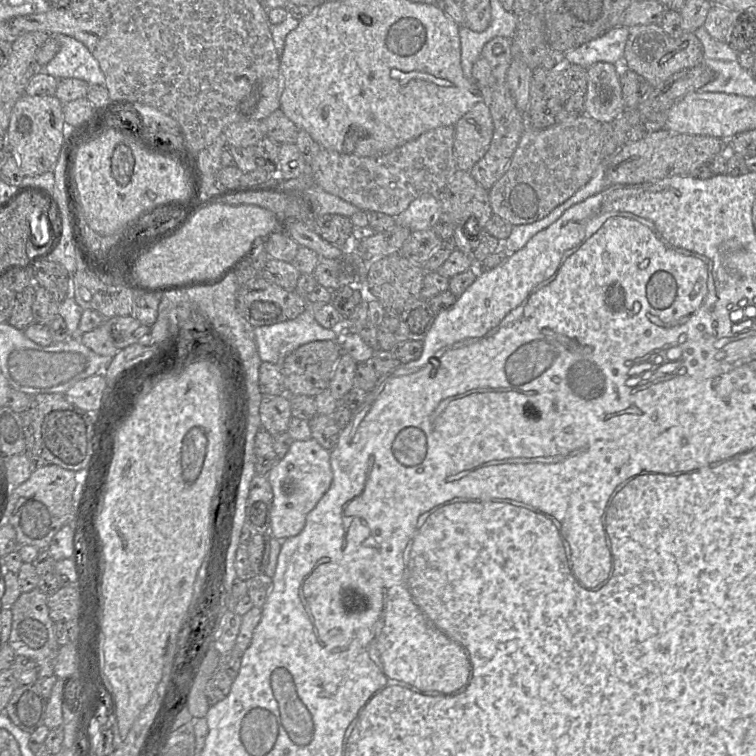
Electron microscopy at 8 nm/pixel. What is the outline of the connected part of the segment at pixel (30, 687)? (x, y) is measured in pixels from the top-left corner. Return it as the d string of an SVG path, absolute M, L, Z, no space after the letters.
M37 683L18 686L12 693L4 712L21 730L32 733L44 725L49 698L44 698Z

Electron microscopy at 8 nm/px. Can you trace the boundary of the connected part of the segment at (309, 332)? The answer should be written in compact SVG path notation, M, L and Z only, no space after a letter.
M307 303L307 308L295 319L284 322L254 327L255 341L262 362L281 364L284 357L303 344L319 340L341 340L343 336L341 329L326 329L322 327L314 318L312 307Z

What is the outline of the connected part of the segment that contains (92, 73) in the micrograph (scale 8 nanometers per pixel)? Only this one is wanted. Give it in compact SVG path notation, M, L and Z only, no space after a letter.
M51 34L60 45L54 58L43 70L57 79L76 78L89 85L106 87L105 75L98 61L88 48L73 37L64 34Z

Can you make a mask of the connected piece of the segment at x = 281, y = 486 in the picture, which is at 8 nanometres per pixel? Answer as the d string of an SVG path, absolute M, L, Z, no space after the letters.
M313 438L293 441L287 454L272 468L267 479L273 491L270 535L284 541L303 530L308 514L328 491L333 480L330 452Z

